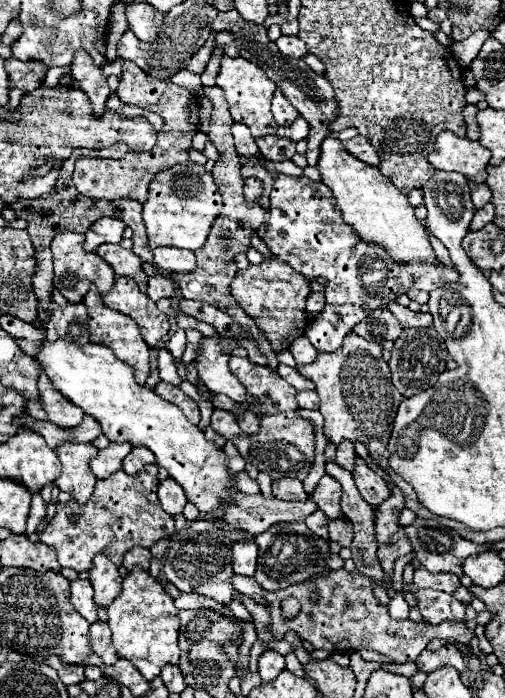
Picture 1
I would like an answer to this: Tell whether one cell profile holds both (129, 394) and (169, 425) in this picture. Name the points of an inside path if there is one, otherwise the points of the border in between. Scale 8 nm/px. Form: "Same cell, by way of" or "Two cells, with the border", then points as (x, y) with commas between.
Same cell, by way of (148, 408), (166, 419)

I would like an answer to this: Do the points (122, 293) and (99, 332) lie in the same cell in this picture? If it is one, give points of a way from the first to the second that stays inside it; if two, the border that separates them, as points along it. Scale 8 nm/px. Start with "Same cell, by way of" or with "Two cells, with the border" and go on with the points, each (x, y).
Two cells, with the border (103, 296), (103, 302), (106, 304), (106, 307), (131, 317), (138, 324), (141, 336), (151, 348)

